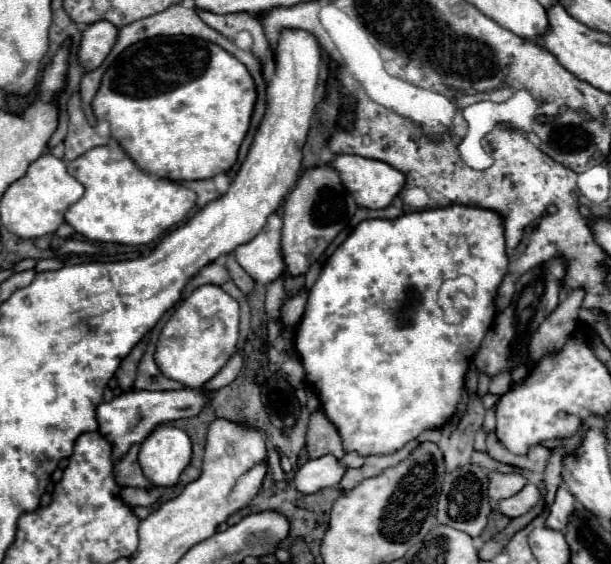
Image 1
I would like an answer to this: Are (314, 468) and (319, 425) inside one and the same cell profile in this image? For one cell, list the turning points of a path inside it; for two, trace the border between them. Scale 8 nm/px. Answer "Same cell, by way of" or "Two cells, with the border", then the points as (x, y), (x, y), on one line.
Two cells, with the border (310, 458), (318, 459), (323, 455), (333, 454), (335, 455), (335, 457), (338, 457), (341, 460)

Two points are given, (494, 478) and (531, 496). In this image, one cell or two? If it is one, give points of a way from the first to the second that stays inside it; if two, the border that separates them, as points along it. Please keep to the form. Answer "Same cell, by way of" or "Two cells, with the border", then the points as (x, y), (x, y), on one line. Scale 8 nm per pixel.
Two cells, with the border (492, 502), (517, 495), (527, 485), (529, 480)

